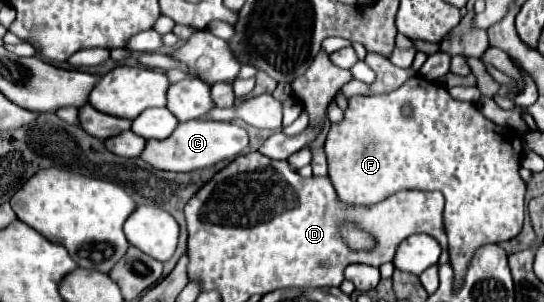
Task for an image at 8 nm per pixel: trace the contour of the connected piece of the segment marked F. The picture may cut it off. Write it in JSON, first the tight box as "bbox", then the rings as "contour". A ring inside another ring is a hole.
{"bbox":[325,76,525,286],"contour":[[[413,76],[409,78],[403,86],[399,86],[397,90],[389,92],[389,94],[373,94],[373,96],[353,96],[349,98],[349,108],[345,110],[345,124],[339,126],[331,126],[327,140],[325,140],[325,152],[327,152],[327,162],[329,162],[329,176],[335,184],[337,196],[343,204],[351,204],[351,206],[371,206],[371,204],[379,204],[385,198],[401,192],[401,190],[439,190],[445,196],[445,232],[449,238],[449,258],[451,258],[451,266],[455,268],[455,276],[457,282],[455,286],[461,284],[465,268],[473,256],[473,252],[483,246],[483,244],[495,244],[495,242],[503,242],[503,240],[511,240],[521,232],[523,226],[523,212],[525,212],[525,182],[519,176],[519,166],[521,166],[521,156],[523,156],[523,140],[521,136],[513,130],[513,128],[501,128],[495,122],[487,120],[475,104],[471,102],[459,102],[453,100],[447,92],[445,86],[435,84],[431,80],[425,80],[423,76]],[[403,106],[409,106],[411,112],[405,114]]]}

